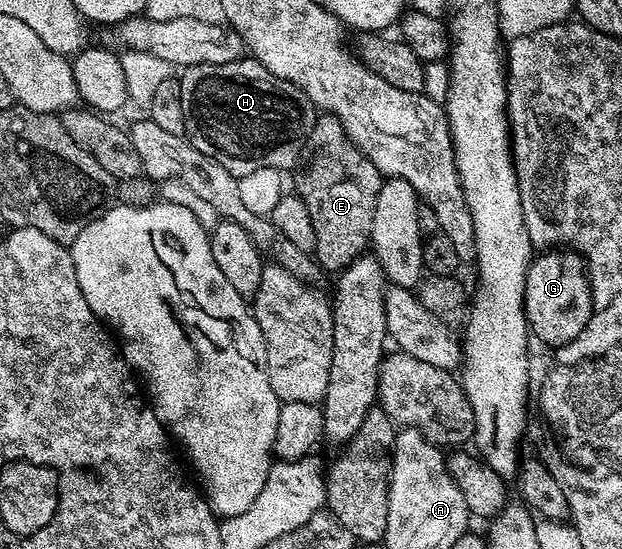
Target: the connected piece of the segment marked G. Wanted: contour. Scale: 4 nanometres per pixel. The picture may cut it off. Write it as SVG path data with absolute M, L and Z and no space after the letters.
M566 248L536 253L527 273L523 310L527 313L530 333L534 337L536 334L550 348L577 340L595 310L591 299L591 279L587 276L587 263L583 257Z

